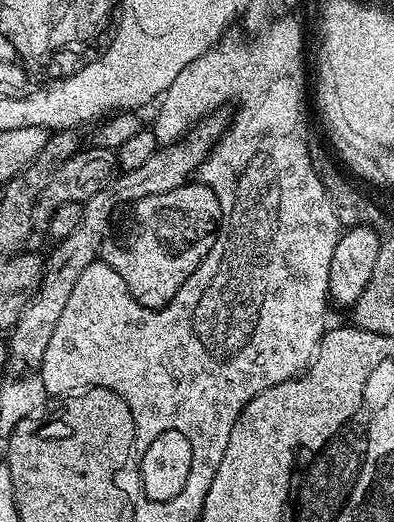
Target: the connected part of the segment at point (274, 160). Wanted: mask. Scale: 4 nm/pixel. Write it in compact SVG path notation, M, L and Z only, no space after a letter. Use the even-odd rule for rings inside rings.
M283 16L278 20L272 21L268 30L263 30L252 42L246 42L243 38L224 37L209 52L205 52L193 64L181 68L181 73L174 78L173 84L158 99L157 107L159 111L155 114L153 129L155 138L161 144L178 142L187 133L196 117L195 110L199 116L207 116L212 112L218 111L219 106L226 104L230 98L239 101L239 111L235 114L235 119L230 119L229 125L224 129L223 137L215 143L206 160L199 166L197 178L202 185L205 185L214 192L217 200L221 204L223 221L221 223L221 242L218 248L211 250L209 256L195 269L193 276L185 280L183 287L175 293L173 300L168 306L162 307L158 312L146 310L127 290L125 280L117 276L117 272L108 262L97 260L81 272L77 285L73 288L73 293L69 295L69 301L61 312L61 320L57 320L57 328L53 328L53 337L49 339L49 348L45 348L43 361L37 367L37 375L44 382L48 395L66 396L72 392L82 392L92 386L100 386L106 390L117 392L125 404L129 404L129 412L133 416L135 425L135 442L147 442L153 440L153 444L161 438L161 448L159 456L144 456L140 453L137 462L143 469L141 478L141 488L149 488L153 496L169 496L175 490L179 490L179 482L183 482L181 462L187 462L191 458L191 444L197 440L207 440L209 452L215 446L215 460L225 456L225 444L229 444L229 432L233 432L233 424L237 416L265 388L273 388L273 384L287 382L291 378L297 378L306 371L311 365L315 351L319 348L319 341L323 338L328 329L327 306L329 307L329 264L333 260L333 248L337 248L337 240L341 233L341 227L337 217L333 214L333 207L330 204L329 196L326 195L325 188L317 178L310 163L309 156L309 136L307 136L307 106L303 101L309 98L309 86L307 90L307 74L303 71L303 30L291 19L291 16Z

